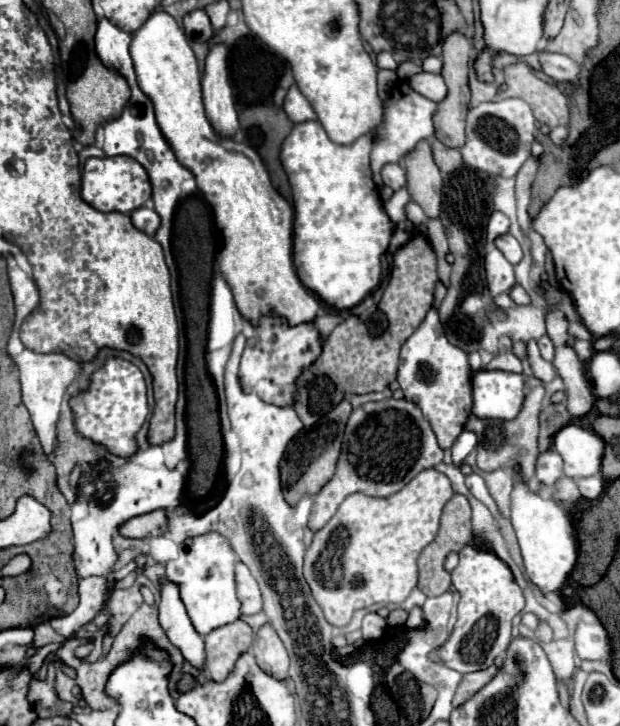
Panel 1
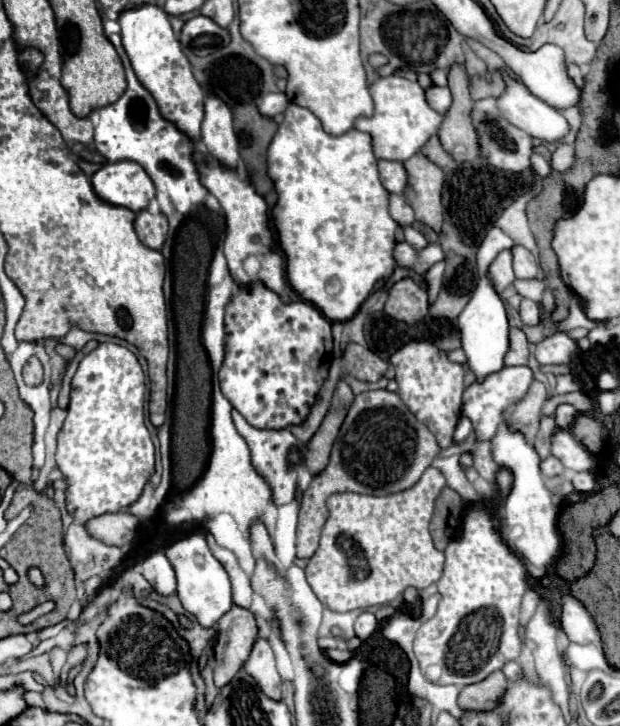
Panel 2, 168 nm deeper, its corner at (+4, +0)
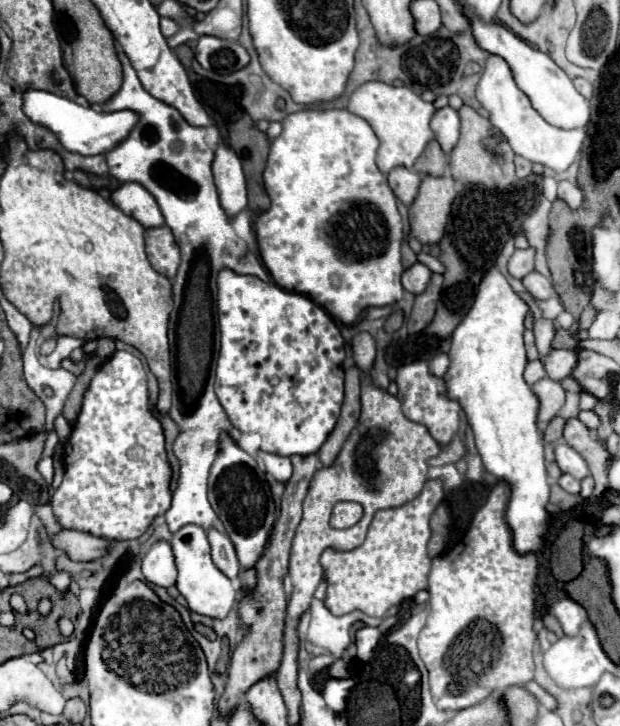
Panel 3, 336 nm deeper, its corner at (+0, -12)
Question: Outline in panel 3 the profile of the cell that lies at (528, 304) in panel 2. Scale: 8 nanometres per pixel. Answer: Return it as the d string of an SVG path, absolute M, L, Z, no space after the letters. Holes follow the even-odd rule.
M539 318L535 322L535 342L537 342L537 350L541 356L547 356L553 348L551 348L551 342L555 338L555 322L553 320L547 320L547 318Z

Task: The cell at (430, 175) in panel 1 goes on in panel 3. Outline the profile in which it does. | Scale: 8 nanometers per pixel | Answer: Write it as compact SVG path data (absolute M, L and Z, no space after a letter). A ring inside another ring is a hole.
M425 176L417 200L409 206L411 232L421 244L437 244L445 232L451 204L457 196L451 176Z

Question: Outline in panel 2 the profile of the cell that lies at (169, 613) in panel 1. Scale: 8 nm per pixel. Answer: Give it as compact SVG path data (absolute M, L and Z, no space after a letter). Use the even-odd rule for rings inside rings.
M155 552L149 558L145 558L141 562L141 574L161 596L171 596L177 592L173 566L169 564L163 552Z

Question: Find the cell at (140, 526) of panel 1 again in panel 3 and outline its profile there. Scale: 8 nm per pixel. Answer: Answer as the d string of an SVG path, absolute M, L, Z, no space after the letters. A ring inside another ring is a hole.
M61 530L59 534L53 534L49 542L53 548L63 550L75 562L99 560L109 548L109 542L97 536L89 536L87 532L73 532L73 530Z

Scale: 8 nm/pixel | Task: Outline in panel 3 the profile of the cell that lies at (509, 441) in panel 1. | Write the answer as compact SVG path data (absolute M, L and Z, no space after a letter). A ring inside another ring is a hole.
M541 378L533 384L533 392L537 392L537 396L541 400L537 426L541 430L545 430L547 424L559 414L561 406L565 404L565 390L561 388L559 382L555 382L551 378Z

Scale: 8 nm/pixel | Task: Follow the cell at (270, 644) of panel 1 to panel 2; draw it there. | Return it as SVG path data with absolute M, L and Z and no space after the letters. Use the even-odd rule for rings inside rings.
M265 638L255 640L253 650L243 668L261 684L261 690L267 696L273 696L275 700L281 698L281 676L277 672L275 654Z

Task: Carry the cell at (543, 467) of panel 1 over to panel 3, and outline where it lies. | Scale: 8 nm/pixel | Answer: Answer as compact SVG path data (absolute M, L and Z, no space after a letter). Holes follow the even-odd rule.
M563 474L563 476L559 478L559 486L561 486L565 492L569 492L569 494L579 494L579 490L581 490L579 480L575 480L575 478L569 476L569 474Z

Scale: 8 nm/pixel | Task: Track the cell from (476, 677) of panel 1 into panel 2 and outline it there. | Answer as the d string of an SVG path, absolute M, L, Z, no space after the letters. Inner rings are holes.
M501 670L489 674L485 680L467 684L459 692L459 706L463 710L491 710L497 706L501 692L505 692L507 678Z

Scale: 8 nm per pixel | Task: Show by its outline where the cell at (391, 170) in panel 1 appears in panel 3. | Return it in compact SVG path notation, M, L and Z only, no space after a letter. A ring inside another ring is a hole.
M397 166L389 172L387 176L389 180L389 186L391 190L395 192L395 196L405 204L405 206L411 206L411 202L415 200L417 196L417 190L419 190L419 184L421 184L421 176L405 166Z

